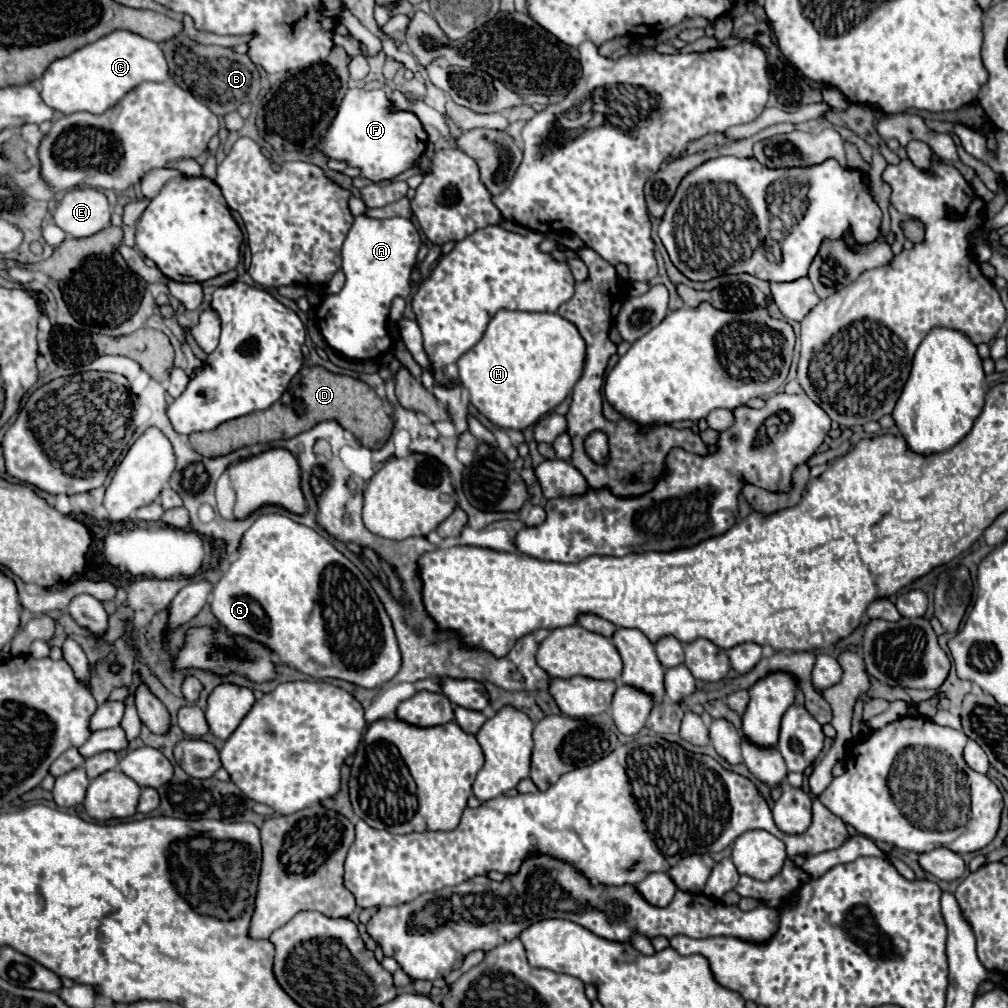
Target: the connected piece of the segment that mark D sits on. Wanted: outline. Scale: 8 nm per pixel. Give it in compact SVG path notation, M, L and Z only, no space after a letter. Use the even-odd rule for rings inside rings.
M304 367L290 381L284 397L280 397L280 403L272 405L272 409L248 413L208 433L192 433L190 443L194 451L198 451L202 457L222 457L240 447L248 447L256 443L270 443L276 439L292 439L312 429L320 421L334 421L334 419L344 429L352 431L354 437L368 449L384 447L394 427L394 421L390 415L390 403L380 399L372 387L368 387L366 383L358 379L346 377L346 375L334 375L322 367Z

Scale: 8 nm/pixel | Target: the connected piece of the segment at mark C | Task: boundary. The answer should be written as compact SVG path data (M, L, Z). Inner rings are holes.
M112 31L110 35L98 39L96 43L90 43L72 55L54 61L44 77L42 83L42 99L56 111L70 115L78 111L88 113L104 113L120 97L124 97L128 91L136 89L136 85L144 81L170 81L168 63L164 59L164 53L158 43L144 39L130 31Z

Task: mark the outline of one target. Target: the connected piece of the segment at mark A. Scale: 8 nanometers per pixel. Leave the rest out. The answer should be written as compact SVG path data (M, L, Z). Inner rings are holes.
M364 215L354 219L342 245L342 271L346 283L340 293L326 295L316 311L320 333L334 351L354 361L380 359L380 355L390 351L392 339L386 321L392 299L406 299L410 295L410 273L416 265L420 243L418 229L410 219L368 219Z

